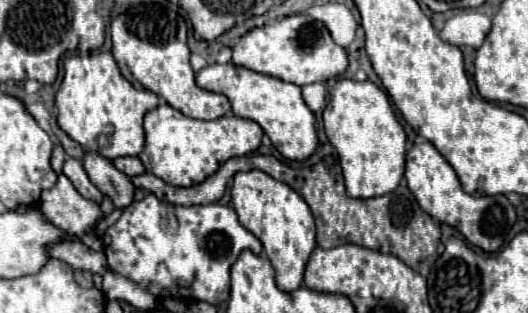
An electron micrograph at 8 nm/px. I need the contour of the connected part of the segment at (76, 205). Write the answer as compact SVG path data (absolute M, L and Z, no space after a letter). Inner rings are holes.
M63 174L51 190L41 192L39 210L51 224L75 236L83 236L93 230L95 222L101 218L99 204L77 194L75 186Z

